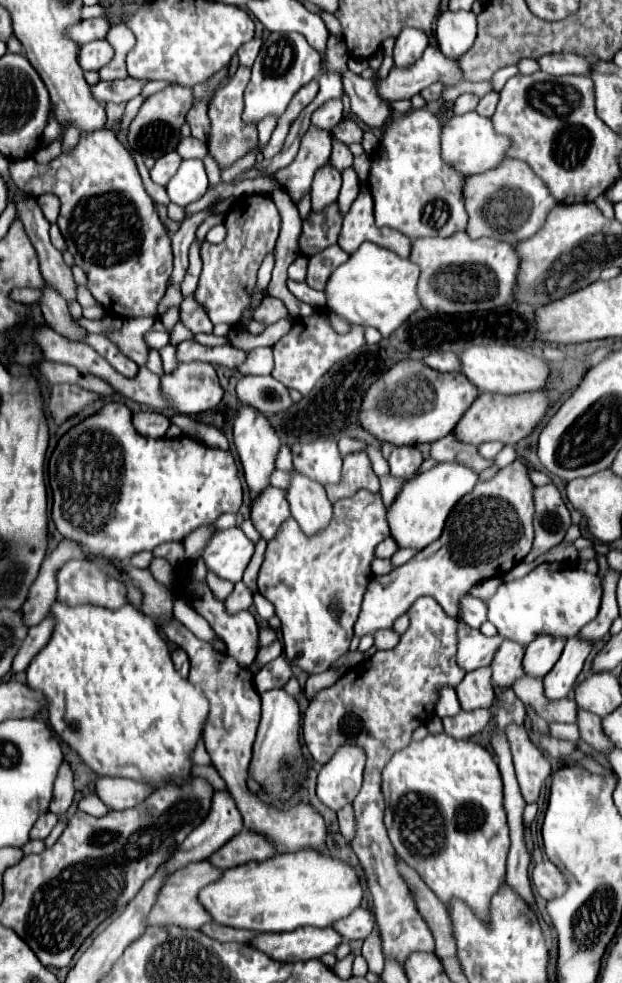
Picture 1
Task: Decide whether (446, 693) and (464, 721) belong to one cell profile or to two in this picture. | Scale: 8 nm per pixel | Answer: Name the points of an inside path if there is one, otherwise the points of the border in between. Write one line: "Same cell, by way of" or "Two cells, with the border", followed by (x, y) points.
Two cells, with the border (443, 719), (449, 716), (456, 716), (457, 714), (459, 714), (459, 712), (462, 711)

